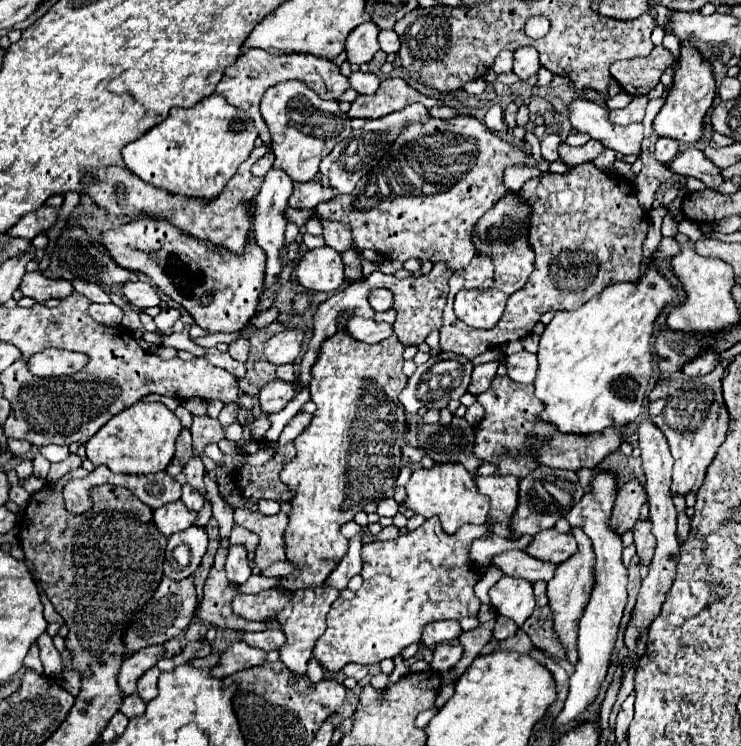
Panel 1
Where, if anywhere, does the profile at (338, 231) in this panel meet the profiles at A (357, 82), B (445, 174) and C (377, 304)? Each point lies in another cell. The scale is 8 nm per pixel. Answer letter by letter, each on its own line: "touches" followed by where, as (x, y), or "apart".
A: apart
B: touches (341, 222)
C: apart

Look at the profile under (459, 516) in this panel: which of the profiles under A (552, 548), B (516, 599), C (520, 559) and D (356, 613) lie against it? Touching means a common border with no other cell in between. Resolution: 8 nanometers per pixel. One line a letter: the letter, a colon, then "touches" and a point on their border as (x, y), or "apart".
A: apart
B: apart
C: apart
D: touches (457, 529)

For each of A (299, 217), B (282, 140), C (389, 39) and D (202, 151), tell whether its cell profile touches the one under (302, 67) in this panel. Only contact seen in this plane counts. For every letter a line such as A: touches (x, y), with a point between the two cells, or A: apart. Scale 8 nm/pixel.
A: apart
B: touches (276, 84)
C: apart
D: touches (239, 108)

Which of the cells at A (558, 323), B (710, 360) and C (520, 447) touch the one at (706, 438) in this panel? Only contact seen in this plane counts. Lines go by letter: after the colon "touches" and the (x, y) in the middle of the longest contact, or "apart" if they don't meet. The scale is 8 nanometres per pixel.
A: touches (647, 391)
B: touches (699, 375)
C: apart

